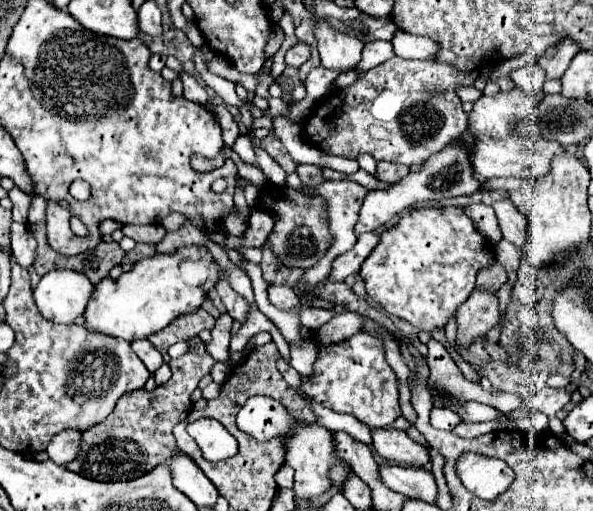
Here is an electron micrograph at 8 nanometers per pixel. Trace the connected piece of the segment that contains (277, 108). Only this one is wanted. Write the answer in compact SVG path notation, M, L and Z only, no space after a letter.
M270 98L268 102L270 102L268 112L270 112L271 119L276 118L276 116L286 116L288 114L288 106L280 98Z

